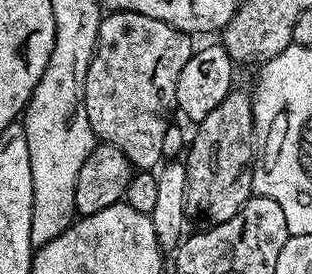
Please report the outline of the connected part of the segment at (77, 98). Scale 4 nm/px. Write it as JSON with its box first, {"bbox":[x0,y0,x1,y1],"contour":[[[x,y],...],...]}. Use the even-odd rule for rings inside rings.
{"bbox":[24,40,98,247],"contour":[[[54,40],[48,66],[24,111],[24,154],[34,185],[30,237],[35,247],[52,241],[70,226],[75,215],[77,174],[98,142],[84,108],[84,82],[90,63],[91,58],[66,58],[66,40]]]}

